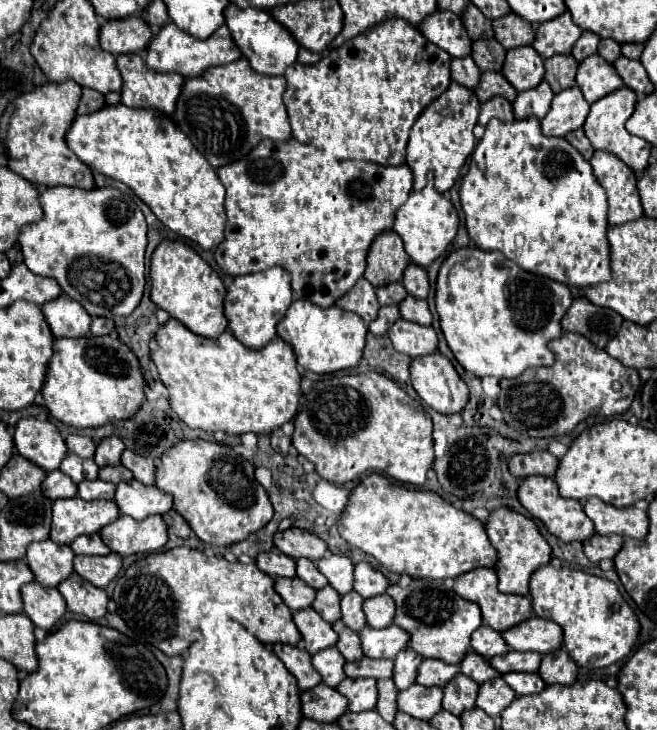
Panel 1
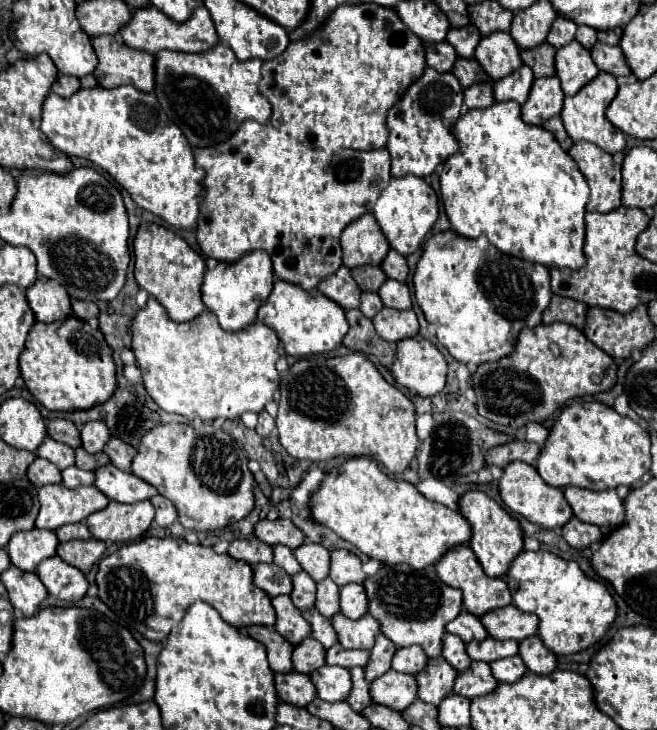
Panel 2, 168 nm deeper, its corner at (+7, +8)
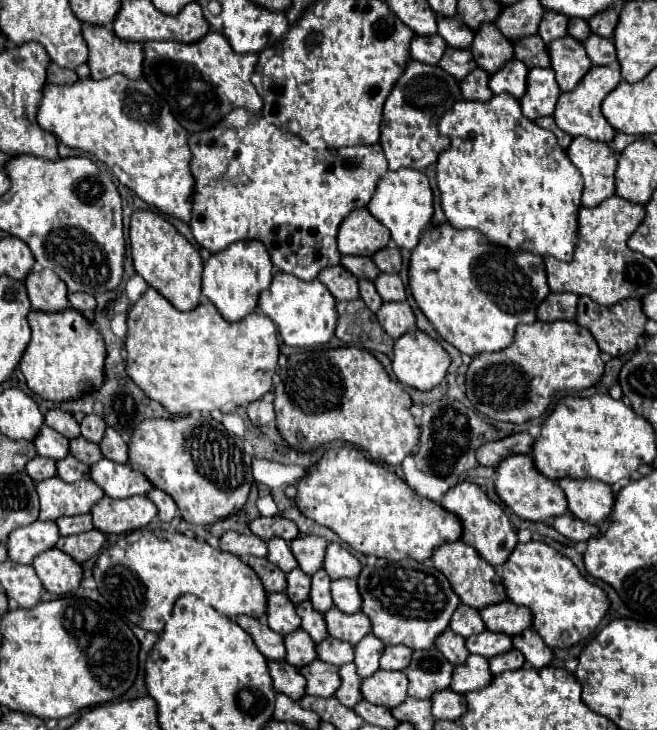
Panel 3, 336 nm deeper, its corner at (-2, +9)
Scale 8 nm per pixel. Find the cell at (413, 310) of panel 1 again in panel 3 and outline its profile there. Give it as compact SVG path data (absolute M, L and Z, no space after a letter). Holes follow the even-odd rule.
M379 274L373 280L379 296L383 300L405 300L405 286L399 278L399 274Z

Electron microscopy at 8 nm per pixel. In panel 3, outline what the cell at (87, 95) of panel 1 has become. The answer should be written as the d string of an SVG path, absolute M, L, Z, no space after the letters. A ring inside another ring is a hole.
M49 62L47 64L47 82L49 84L73 84L77 82L77 74L69 68L63 68L63 66L57 66L55 62Z

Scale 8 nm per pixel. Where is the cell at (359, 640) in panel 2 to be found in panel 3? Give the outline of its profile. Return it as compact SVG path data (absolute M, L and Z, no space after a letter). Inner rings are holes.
M335 606L325 614L325 622L327 622L327 632L331 638L339 638L349 644L359 642L359 638L367 636L371 630L371 622L367 622L367 616L363 612L343 614Z

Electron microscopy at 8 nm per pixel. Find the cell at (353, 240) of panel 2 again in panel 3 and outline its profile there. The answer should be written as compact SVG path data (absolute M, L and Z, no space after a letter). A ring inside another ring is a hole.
M357 208L347 214L337 232L337 246L345 256L371 256L375 250L387 246L389 240L387 228L367 208Z

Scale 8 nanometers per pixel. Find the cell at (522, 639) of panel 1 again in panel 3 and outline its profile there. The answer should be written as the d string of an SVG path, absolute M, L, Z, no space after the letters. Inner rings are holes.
M503 600L479 610L487 630L503 632L507 636L519 634L531 626L531 612L525 606L515 606L511 600Z

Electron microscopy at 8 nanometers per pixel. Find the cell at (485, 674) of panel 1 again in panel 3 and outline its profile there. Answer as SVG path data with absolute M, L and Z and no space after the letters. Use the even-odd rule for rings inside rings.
M449 628L437 636L435 640L435 648L443 652L443 656L451 662L451 664L459 664L463 660L467 660L469 652L465 648L465 638L459 638L457 634L453 634Z

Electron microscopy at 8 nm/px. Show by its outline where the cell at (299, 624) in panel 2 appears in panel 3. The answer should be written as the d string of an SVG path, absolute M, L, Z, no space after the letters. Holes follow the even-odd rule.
M283 592L267 594L265 618L267 626L277 634L289 634L299 628L299 616L295 612L295 604Z

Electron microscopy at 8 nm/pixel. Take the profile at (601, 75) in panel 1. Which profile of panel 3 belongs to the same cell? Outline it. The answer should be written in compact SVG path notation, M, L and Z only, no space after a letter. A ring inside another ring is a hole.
M571 36L549 42L547 52L561 92L569 92L571 88L575 88L591 68L591 60L587 58L583 44Z

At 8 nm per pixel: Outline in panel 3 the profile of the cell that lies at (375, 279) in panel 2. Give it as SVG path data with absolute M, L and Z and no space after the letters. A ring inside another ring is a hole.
M341 256L341 262L339 264L343 268L347 268L357 278L373 280L379 274L379 268L373 266L373 262L371 262L369 256Z

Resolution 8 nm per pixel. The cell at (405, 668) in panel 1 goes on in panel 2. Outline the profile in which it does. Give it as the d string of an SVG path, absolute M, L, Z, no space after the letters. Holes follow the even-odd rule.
M378 635L376 645L370 651L370 663L364 669L368 681L374 681L374 679L382 677L386 671L390 671L392 657L396 651L398 651L398 645L394 645L390 639L386 639L386 635Z

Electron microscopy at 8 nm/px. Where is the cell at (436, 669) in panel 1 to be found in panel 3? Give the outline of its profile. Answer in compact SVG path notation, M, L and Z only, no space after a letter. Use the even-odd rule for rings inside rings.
M385 646L381 660L379 660L379 668L381 670L403 670L409 658L411 658L411 650L407 650L407 646Z

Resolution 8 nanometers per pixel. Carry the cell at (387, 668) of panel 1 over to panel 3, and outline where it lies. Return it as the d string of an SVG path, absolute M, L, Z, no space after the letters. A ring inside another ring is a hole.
M323 638L321 642L315 644L315 652L317 658L327 662L327 664L335 664L335 666L343 666L347 662L351 662L351 654L353 654L353 646L349 642L343 640L335 640L335 638Z

